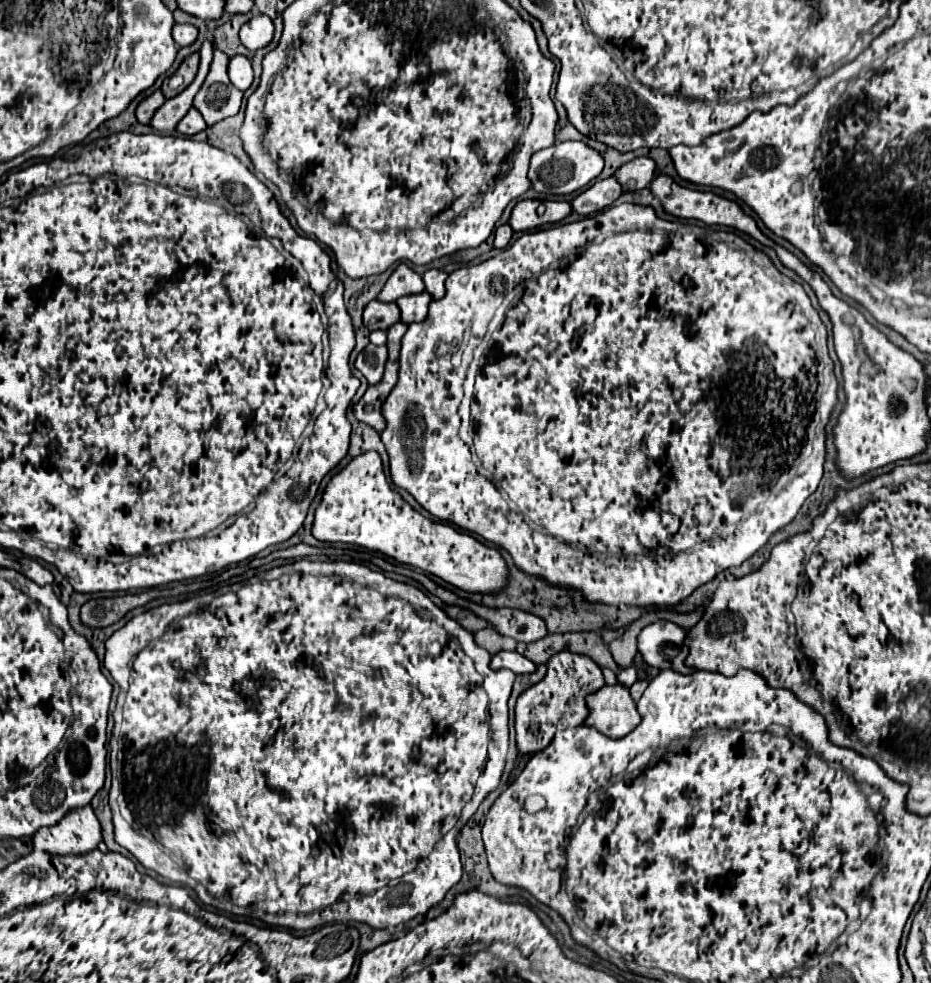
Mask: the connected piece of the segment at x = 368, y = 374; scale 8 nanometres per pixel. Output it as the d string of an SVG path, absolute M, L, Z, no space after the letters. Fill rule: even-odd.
M368 345L362 353L358 353L356 357L356 369L366 377L366 381L370 385L378 383L382 379L384 373L384 365L386 365L388 353L386 353L386 345Z

